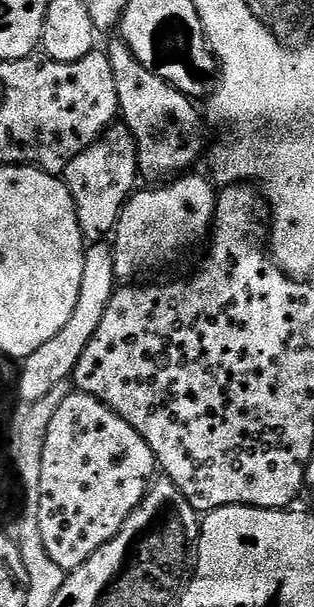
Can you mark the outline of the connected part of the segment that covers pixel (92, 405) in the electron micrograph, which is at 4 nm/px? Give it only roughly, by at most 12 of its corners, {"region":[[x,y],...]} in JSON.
{"region":[[73,391],[42,454],[41,530],[65,573],[122,530],[150,446]]}

